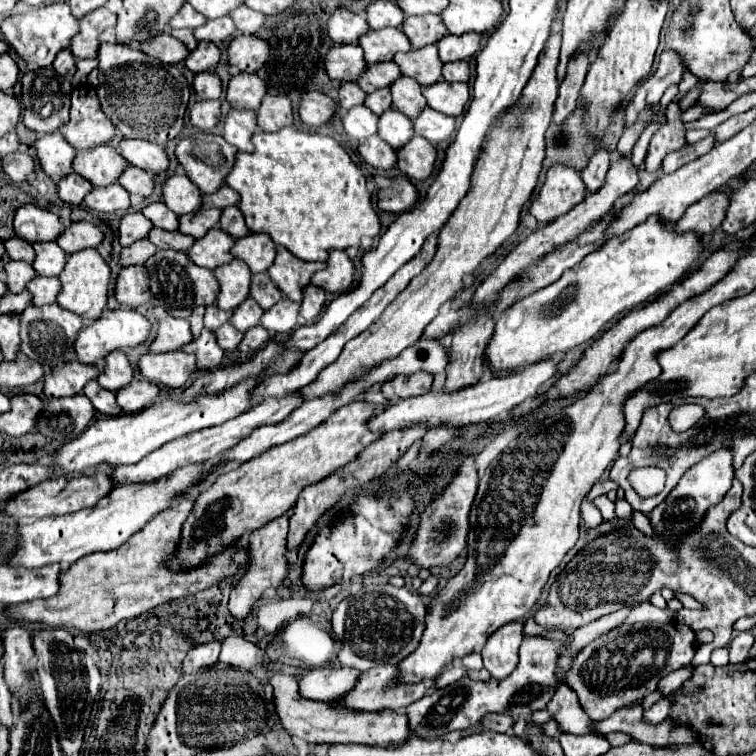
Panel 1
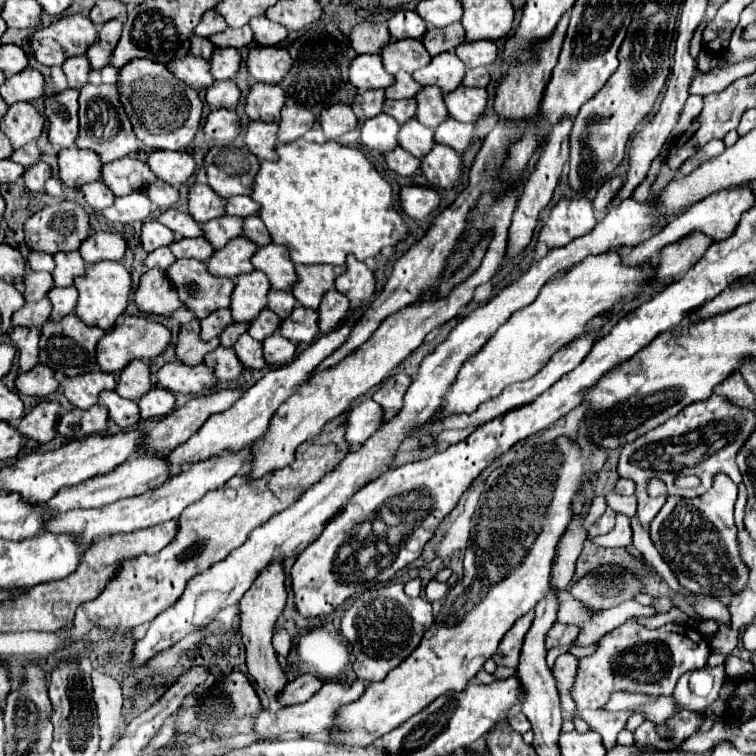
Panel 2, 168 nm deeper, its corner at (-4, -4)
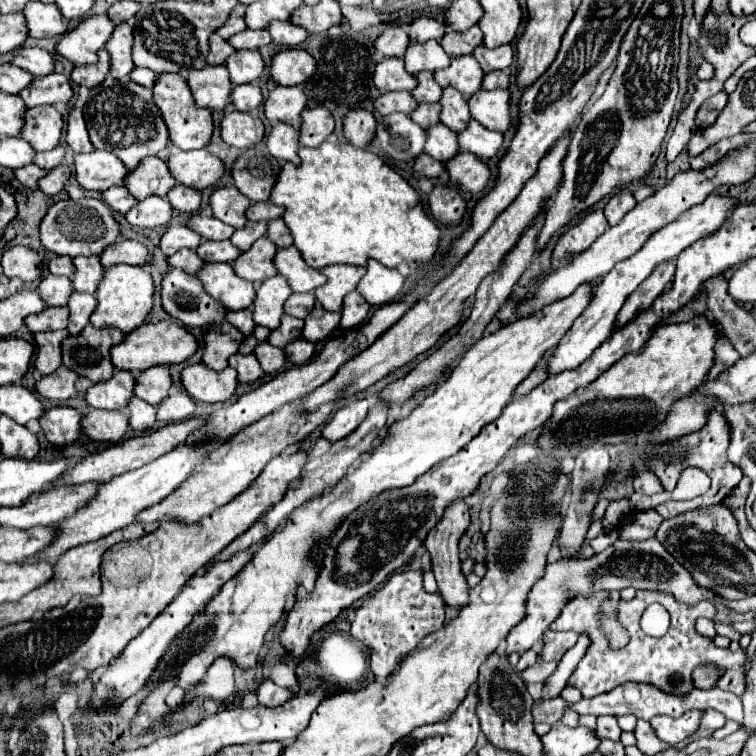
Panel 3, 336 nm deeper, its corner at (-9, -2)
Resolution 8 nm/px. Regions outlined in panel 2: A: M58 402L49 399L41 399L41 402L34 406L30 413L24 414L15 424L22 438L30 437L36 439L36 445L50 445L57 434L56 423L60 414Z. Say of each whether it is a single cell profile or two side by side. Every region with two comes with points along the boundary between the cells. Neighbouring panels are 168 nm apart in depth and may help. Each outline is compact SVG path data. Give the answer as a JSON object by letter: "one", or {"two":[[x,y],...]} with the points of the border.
{"A":"one"}

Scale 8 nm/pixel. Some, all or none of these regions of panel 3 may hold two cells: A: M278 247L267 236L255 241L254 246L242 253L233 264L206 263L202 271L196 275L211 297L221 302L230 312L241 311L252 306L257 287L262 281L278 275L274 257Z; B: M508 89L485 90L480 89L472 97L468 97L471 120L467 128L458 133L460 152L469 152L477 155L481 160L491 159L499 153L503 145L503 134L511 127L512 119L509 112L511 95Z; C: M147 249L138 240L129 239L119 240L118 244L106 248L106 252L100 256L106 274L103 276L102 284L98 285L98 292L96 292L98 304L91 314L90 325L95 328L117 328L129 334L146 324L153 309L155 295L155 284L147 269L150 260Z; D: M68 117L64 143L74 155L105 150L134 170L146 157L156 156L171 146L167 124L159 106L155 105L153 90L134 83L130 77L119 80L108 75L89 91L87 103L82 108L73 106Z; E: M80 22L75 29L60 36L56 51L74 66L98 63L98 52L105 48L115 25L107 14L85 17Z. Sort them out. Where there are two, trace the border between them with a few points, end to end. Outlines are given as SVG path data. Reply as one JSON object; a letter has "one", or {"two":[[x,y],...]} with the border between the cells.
{"A":{"two":[[232,264],[231,266],[236,273],[256,287]]},"B":{"two":[[471,118],[478,120],[486,128],[501,133]]},"C":{"two":[[146,267],[144,265],[120,263],[106,269]]},"D":{"two":[[81,108],[89,140],[96,149]]},"E":"one"}

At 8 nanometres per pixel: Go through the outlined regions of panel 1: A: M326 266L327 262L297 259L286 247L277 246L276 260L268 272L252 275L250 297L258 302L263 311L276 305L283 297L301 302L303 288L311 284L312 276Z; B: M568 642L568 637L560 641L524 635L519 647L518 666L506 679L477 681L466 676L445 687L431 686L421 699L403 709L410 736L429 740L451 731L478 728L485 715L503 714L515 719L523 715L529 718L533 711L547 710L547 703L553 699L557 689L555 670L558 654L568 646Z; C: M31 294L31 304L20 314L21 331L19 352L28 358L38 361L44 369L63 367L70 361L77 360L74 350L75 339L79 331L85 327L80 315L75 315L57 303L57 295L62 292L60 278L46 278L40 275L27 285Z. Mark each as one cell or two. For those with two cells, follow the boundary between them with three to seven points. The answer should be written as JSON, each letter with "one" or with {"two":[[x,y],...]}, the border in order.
{"A":{"two":[[267,272],[269,278],[284,296]]},"B":"one","C":{"two":[[56,302],[42,306],[31,304]]}}

